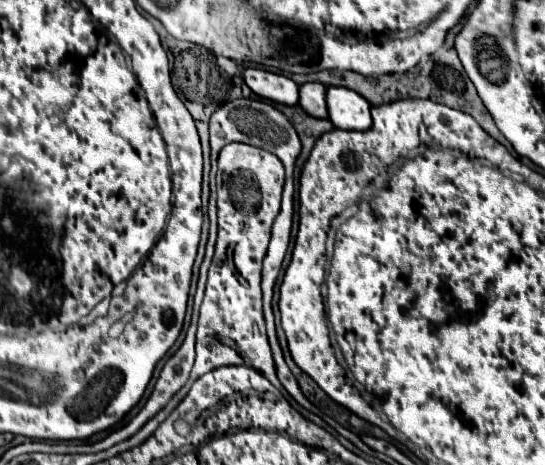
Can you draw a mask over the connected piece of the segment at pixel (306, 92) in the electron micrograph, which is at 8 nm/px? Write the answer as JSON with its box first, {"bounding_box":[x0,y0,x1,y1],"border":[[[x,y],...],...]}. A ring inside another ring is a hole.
{"bounding_box":[299,82,327,118],"border":[[[307,82],[299,86],[299,106],[315,118],[327,118],[327,102],[325,102],[327,86],[321,82]]]}

